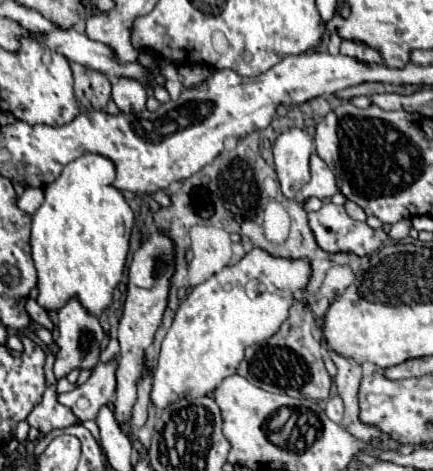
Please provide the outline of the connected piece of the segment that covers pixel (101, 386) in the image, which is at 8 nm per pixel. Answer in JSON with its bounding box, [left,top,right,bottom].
[58,362,116,422]

